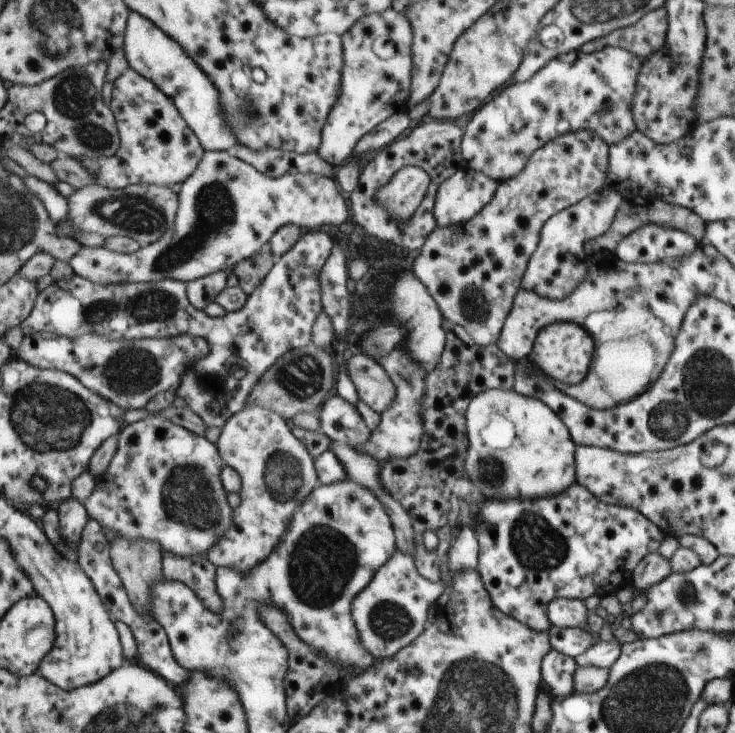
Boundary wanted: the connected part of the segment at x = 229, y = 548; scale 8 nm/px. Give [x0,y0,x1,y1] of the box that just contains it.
[208,407,321,572]

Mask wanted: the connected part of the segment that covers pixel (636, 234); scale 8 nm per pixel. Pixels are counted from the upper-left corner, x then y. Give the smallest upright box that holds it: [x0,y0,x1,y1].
[616,224,698,263]

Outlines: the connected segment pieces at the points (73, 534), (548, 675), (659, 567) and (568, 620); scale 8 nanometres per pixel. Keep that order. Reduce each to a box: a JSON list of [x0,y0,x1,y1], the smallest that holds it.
[[57,500,92,562],[542,650,578,698],[633,551,671,592],[548,598,588,629]]

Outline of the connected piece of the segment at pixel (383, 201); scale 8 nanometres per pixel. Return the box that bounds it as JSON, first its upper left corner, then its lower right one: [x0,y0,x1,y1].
[374,166,430,222]

